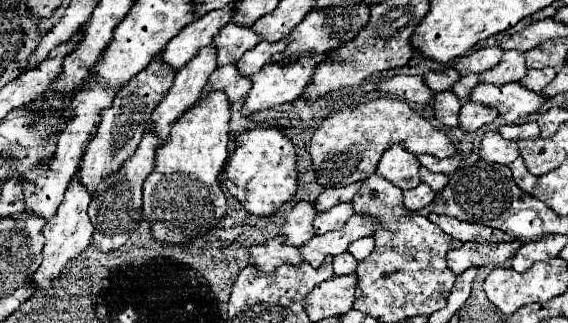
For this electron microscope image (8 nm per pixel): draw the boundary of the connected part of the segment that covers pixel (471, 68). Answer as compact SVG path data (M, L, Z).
M483 47L483 49L477 49L465 57L461 57L459 61L455 61L455 69L461 73L461 75L469 75L469 73L483 73L491 67L495 67L503 57L503 49L499 47Z

